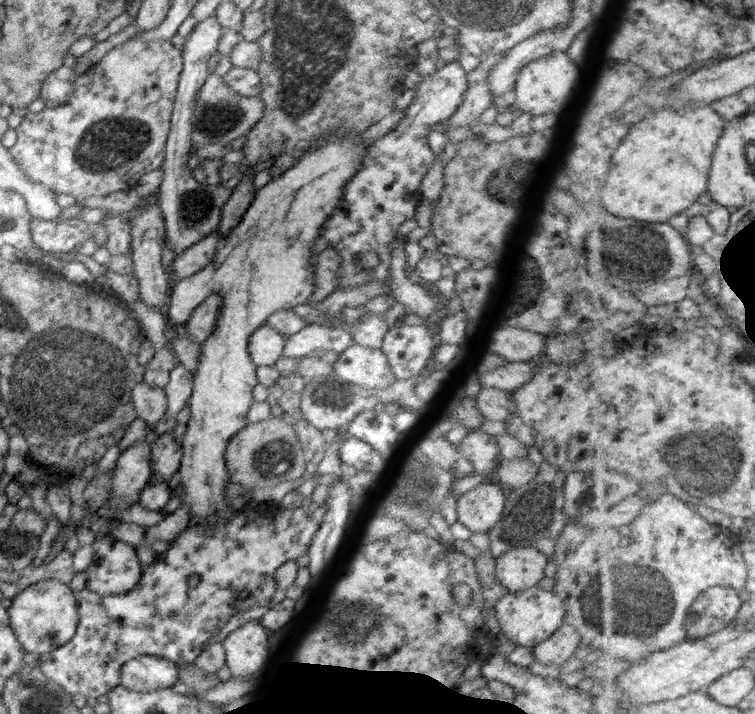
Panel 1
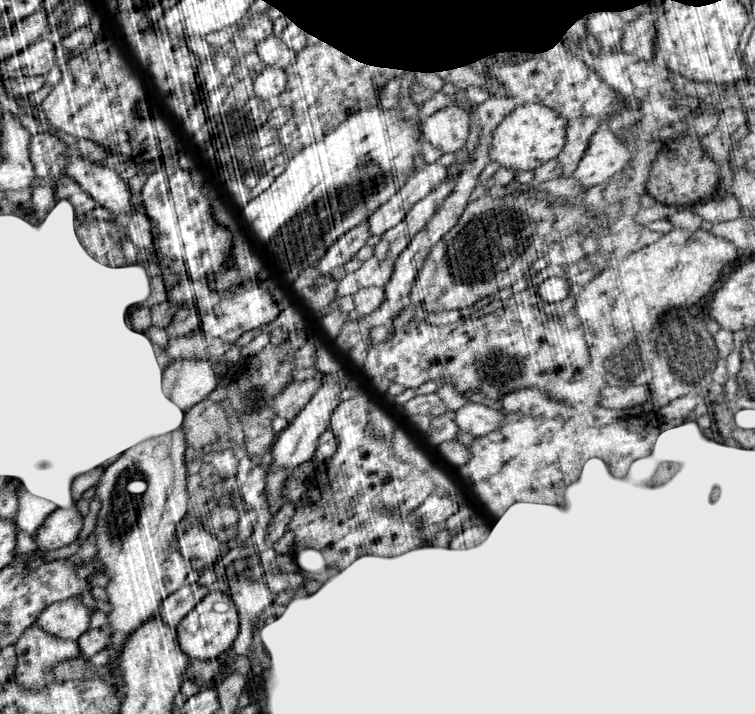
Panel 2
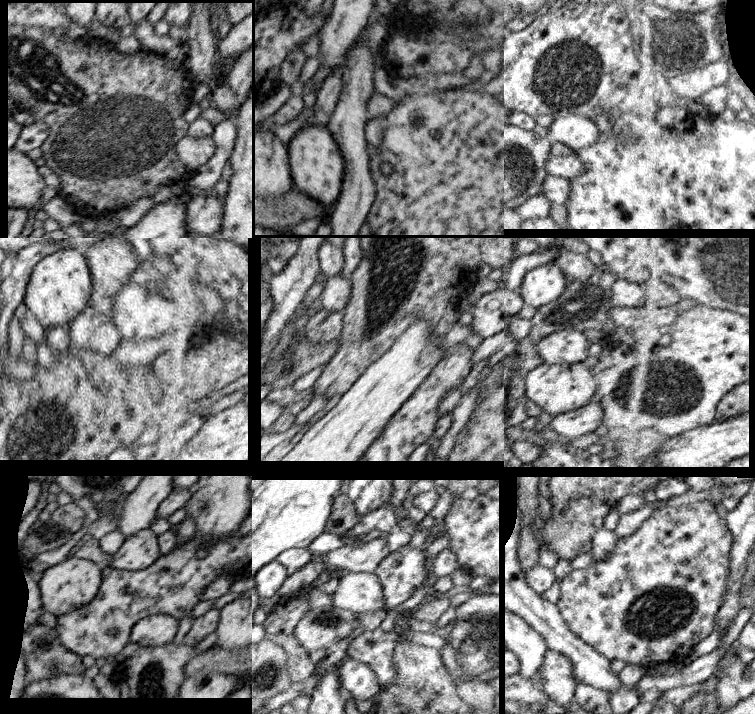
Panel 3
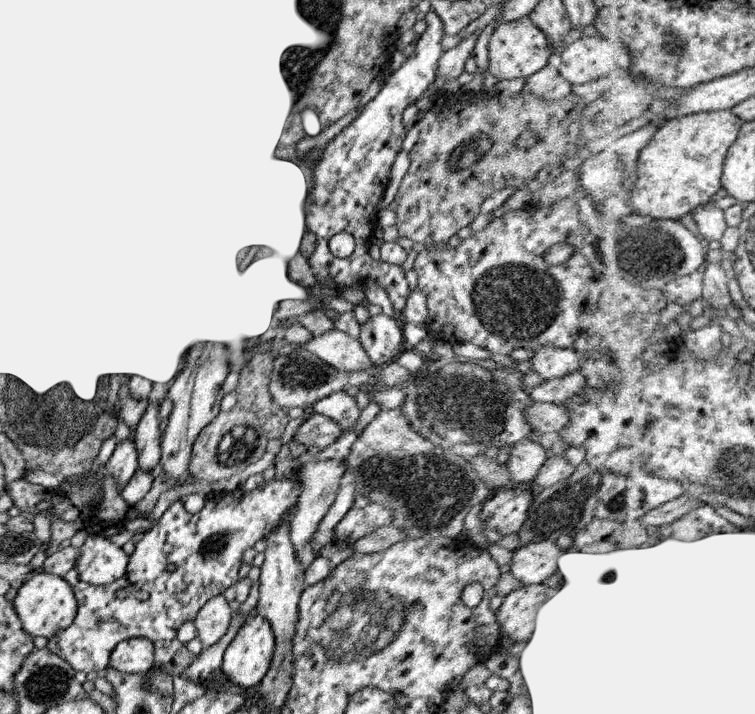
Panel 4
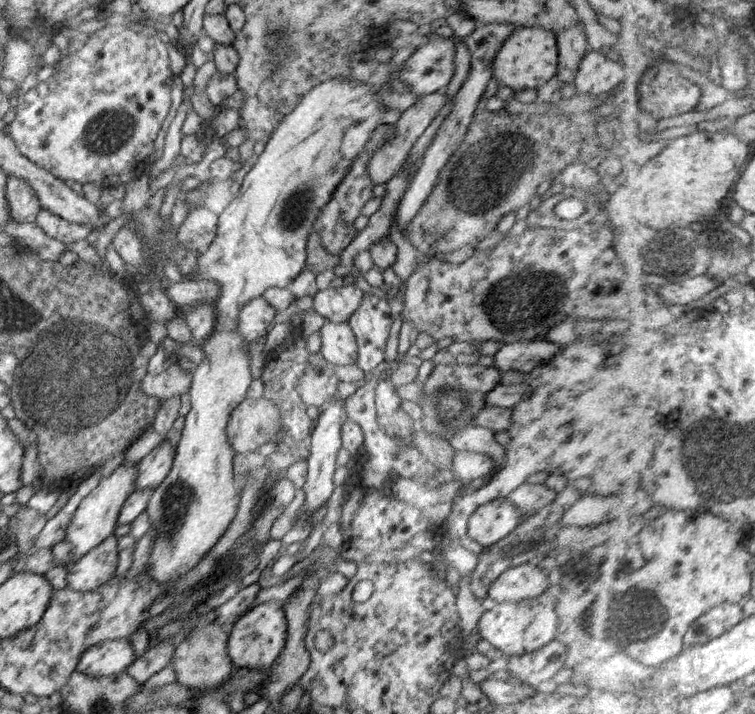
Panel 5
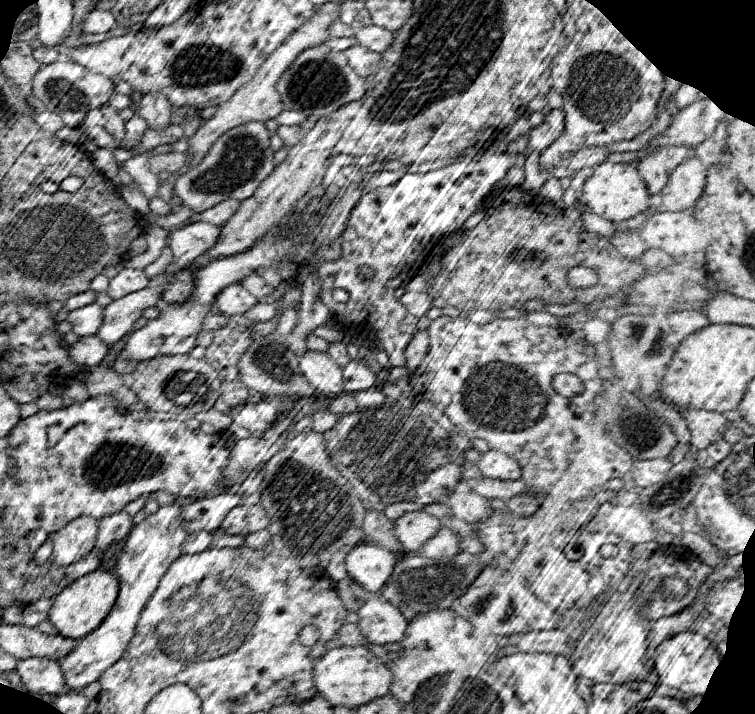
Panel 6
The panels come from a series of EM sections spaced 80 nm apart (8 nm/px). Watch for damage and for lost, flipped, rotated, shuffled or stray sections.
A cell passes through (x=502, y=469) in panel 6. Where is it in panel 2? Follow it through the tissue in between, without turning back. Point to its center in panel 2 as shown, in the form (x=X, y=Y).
(x=478, y=419)

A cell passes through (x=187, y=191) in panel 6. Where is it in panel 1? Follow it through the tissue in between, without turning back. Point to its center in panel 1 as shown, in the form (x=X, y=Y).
(x=190, y=210)

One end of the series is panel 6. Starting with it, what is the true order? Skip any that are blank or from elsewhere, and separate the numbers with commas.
6, 4, 1, 3, 5, 2

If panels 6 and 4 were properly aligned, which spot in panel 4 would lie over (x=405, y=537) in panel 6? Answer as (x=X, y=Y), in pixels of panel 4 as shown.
(x=527, y=472)

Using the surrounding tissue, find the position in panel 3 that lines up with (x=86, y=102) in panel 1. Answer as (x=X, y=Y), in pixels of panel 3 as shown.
(x=631, y=567)

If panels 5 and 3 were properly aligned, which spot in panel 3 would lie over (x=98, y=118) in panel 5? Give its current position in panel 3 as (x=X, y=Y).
(x=649, y=599)

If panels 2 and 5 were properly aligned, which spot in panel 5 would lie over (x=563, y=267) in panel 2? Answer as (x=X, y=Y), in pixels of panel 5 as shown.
(x=576, y=185)

